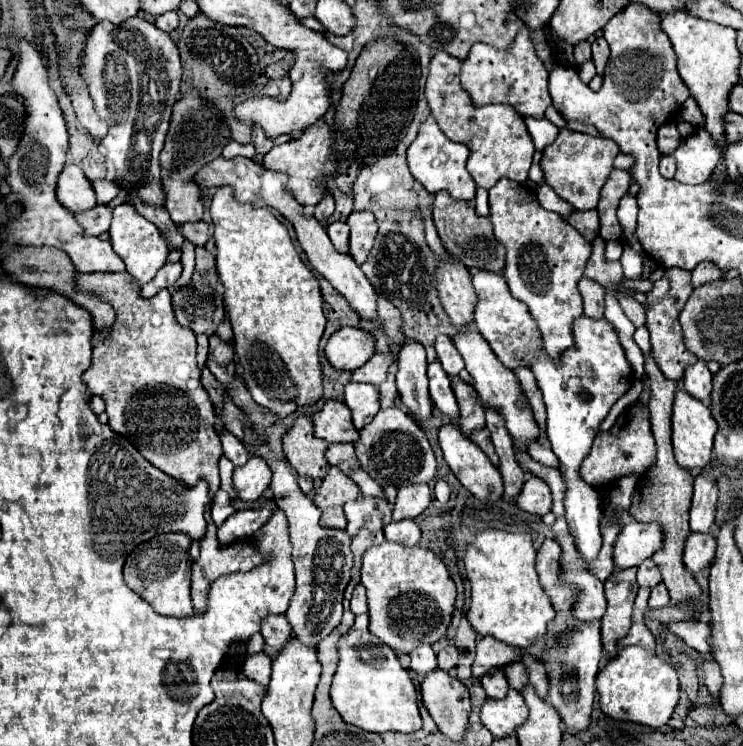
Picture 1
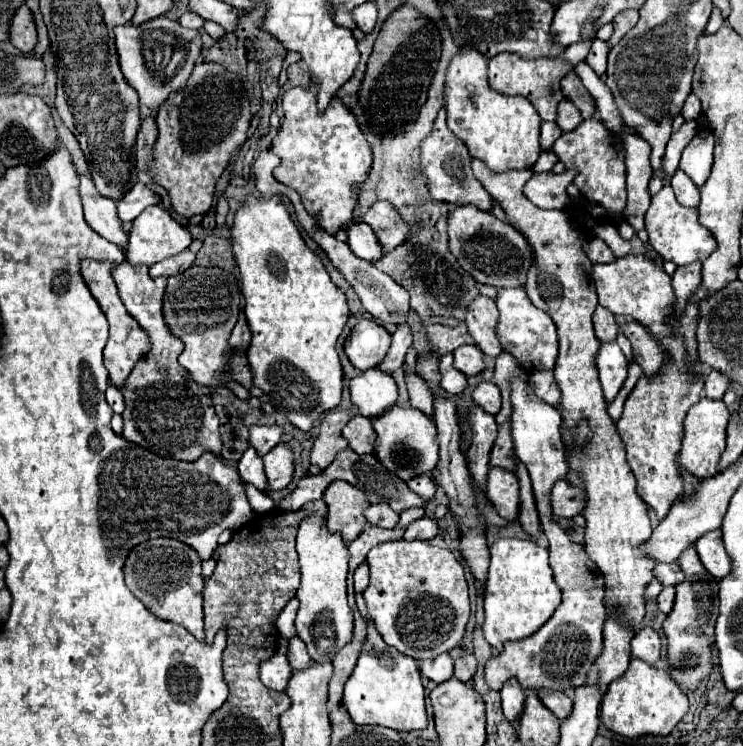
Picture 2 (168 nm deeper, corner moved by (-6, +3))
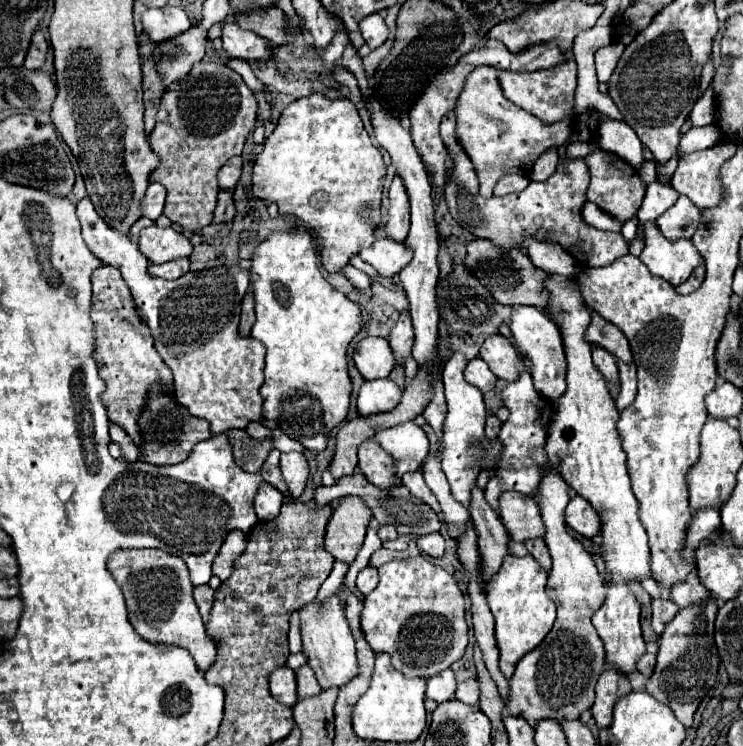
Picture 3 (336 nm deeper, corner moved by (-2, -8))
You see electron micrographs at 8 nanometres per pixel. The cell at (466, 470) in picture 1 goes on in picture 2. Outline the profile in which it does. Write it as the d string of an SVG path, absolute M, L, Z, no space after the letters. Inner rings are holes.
M491 467L487 479L487 499L493 503L493 507L503 519L515 521L521 503L517 475L501 467Z

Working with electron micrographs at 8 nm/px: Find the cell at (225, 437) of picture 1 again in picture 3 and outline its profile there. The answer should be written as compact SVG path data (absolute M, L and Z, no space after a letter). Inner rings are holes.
M261 482L253 500L255 512L261 520L273 520L283 504L283 494L269 482Z

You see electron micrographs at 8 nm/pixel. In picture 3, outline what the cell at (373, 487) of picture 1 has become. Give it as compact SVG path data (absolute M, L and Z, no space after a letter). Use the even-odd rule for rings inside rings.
M361 472L343 476L333 486L319 486L319 488L315 488L313 502L317 504L317 508L323 508L323 506L327 506L333 500L339 500L343 496L359 496L369 506L369 510L373 512L373 518L379 524L393 524L399 534L425 536L425 534L431 534L431 532L439 532L439 528L441 528L441 520L439 520L439 526L437 526L437 514L425 502L415 498L405 486L397 486L397 488L393 486L393 488L383 490L383 488L373 486L371 482L367 482Z

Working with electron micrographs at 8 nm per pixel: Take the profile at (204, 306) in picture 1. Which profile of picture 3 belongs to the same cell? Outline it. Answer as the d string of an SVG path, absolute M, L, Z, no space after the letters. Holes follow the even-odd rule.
M89 198L77 202L77 218L83 228L83 238L89 250L101 258L105 264L115 266L121 270L137 308L141 308L141 316L155 338L155 348L163 362L171 368L175 380L175 398L183 404L193 416L205 418L215 434L225 432L229 428L245 428L251 420L261 420L261 394L259 388L263 384L263 354L259 358L259 346L253 338L241 338L237 334L239 314L241 314L241 300L249 286L249 272L239 266L219 266L201 272L187 272L177 280L163 280L153 278L147 272L147 260L139 252L137 244L131 242L129 236L117 232L103 218L95 212Z

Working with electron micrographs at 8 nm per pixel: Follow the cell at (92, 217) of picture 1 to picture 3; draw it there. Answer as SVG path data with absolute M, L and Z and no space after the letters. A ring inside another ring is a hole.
M151 184L141 200L141 216L157 220L163 214L163 204L165 204L165 188L161 188L161 184Z

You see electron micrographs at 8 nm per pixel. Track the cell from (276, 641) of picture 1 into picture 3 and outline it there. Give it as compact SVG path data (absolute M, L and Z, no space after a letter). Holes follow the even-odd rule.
M301 666L295 670L297 676L297 694L299 696L315 696L317 692L321 692L321 686L315 680L315 674L309 666Z

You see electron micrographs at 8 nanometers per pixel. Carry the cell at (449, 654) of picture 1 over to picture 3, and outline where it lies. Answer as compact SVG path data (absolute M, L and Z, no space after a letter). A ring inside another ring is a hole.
M469 678L469 680L459 682L455 698L469 704L469 706L477 706L477 702L479 702L479 684L477 684L477 680Z

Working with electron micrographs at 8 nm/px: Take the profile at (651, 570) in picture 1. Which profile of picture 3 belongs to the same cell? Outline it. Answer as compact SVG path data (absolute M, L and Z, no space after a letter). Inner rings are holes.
M677 582L669 588L669 600L673 600L675 604L679 604L679 608L695 604L695 602L703 602L707 600L711 594L703 588L701 582L689 584L689 582Z

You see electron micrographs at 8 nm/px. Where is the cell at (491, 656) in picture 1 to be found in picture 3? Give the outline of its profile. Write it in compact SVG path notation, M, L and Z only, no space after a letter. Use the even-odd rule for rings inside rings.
M543 446L531 448L529 456L541 468L541 482L533 498L539 506L545 524L543 538L553 558L547 592L549 598L557 604L557 620L545 640L517 662L515 672L509 680L509 696L505 700L505 708L509 710L509 714L523 716L533 726L541 718L573 720L579 718L583 710L589 710L593 706L593 688L605 666L605 650L603 640L591 624L591 616L603 600L603 578L595 568L591 554L581 546L581 542L577 542L577 538L567 532L563 510L569 502L569 486L547 464Z

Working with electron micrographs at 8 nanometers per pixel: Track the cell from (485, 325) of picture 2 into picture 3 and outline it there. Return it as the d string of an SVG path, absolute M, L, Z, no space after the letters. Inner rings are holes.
M499 332L485 338L479 350L479 358L483 358L491 372L503 380L515 380L519 376L519 354L511 346L511 340L501 336Z

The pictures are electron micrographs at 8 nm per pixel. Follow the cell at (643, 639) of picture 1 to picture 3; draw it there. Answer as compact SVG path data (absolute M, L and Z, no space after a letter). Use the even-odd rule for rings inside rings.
M651 642L647 644L647 652L639 658L637 662L637 670L643 674L643 676L651 676L653 674L653 668L655 668L655 656L657 656L657 642Z

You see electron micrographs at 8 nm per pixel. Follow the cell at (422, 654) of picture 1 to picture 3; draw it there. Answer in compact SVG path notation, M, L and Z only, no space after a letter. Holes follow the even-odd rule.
M451 668L427 678L427 698L435 700L435 702L445 702L451 700L455 696L455 676L451 672Z

